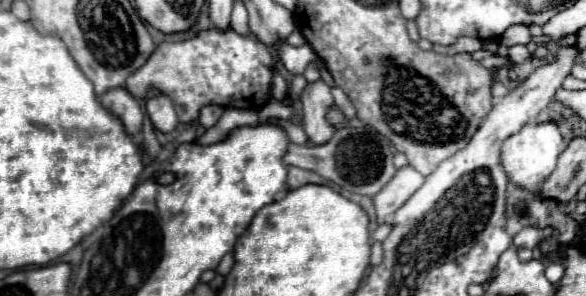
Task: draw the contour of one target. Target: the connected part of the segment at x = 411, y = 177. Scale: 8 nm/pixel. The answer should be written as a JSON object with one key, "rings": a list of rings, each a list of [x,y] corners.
{"rings":[[[413,167],[399,169],[397,175],[375,195],[377,221],[385,223],[385,219],[393,215],[423,185],[423,181],[425,177]]]}

